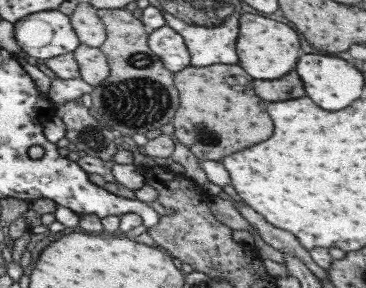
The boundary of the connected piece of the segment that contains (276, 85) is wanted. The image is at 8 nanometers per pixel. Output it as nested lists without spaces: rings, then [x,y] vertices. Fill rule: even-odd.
[[[293,71],[289,75],[283,75],[281,79],[253,81],[253,91],[263,101],[285,101],[285,99],[297,99],[305,95],[299,77]]]

